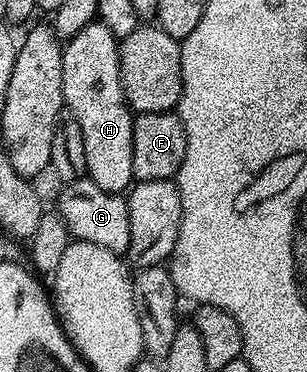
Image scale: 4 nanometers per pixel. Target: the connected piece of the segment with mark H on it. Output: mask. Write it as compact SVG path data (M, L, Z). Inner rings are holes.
M91 23L65 42L62 50L62 100L65 108L80 123L84 134L84 163L86 177L106 193L125 194L134 181L132 171L132 131L135 114L126 104L126 96L120 83L119 38L101 23Z

